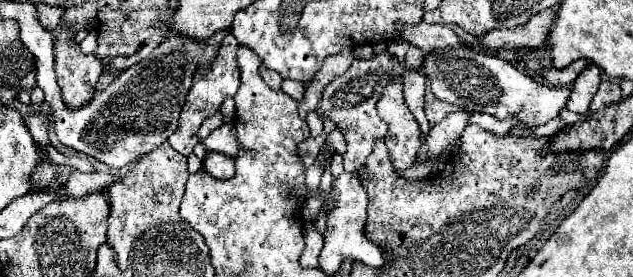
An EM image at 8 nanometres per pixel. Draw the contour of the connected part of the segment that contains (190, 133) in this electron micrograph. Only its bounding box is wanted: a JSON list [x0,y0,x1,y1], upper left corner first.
[167,33,241,155]

